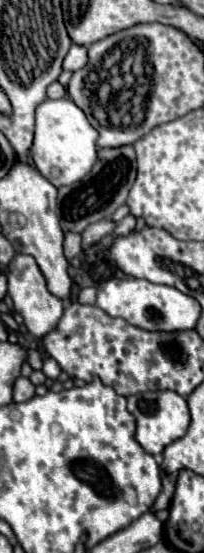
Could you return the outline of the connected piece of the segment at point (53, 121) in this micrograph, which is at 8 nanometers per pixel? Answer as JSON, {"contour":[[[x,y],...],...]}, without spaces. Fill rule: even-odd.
{"contour":[[[69,98],[61,100],[43,100],[37,106],[35,116],[35,138],[31,146],[31,162],[35,168],[57,188],[65,184],[75,184],[83,176],[87,176],[97,162],[97,130],[89,124],[87,116],[81,112],[77,104]],[[57,170],[57,176],[53,172]]]}

